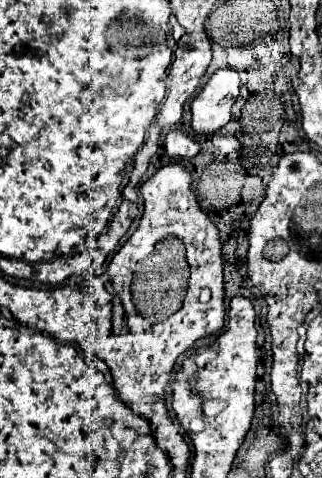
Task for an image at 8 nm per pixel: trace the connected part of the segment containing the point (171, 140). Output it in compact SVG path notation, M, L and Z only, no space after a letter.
M173 129L165 137L165 151L175 161L191 159L191 157L195 157L199 153L199 149L201 149L199 143L195 141L195 137L189 131Z

